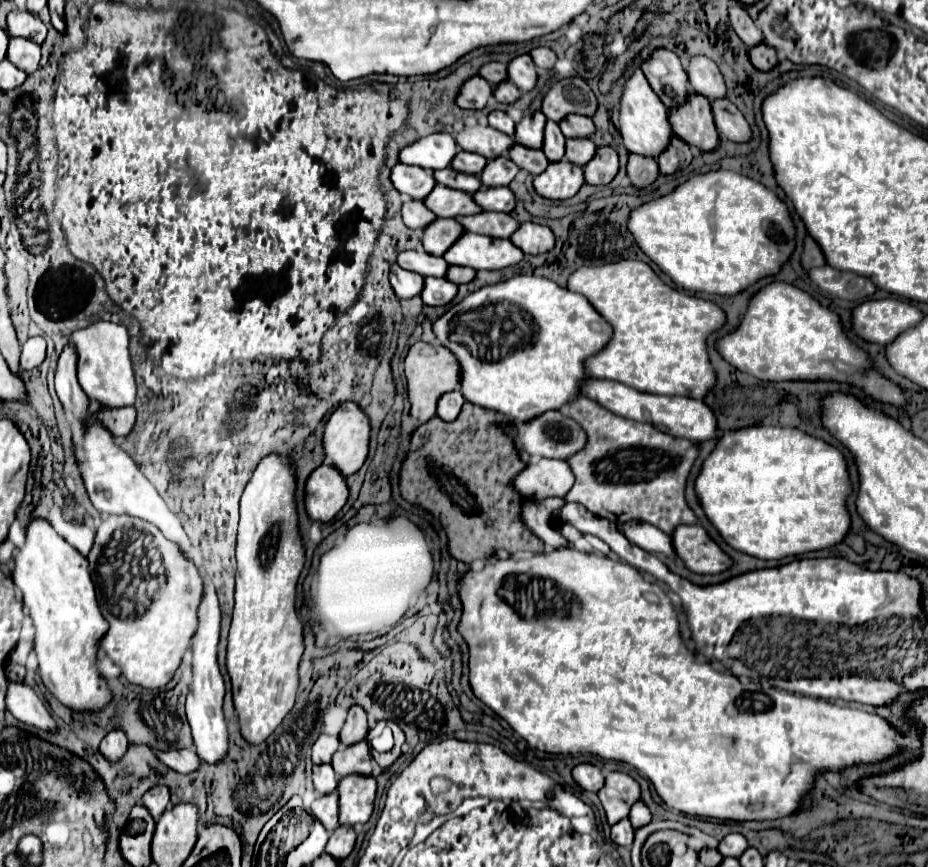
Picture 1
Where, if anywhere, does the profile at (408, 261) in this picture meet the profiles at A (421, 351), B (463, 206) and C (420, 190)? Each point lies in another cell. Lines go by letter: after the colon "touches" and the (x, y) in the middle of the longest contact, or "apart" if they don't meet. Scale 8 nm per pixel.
A: apart
B: apart
C: apart

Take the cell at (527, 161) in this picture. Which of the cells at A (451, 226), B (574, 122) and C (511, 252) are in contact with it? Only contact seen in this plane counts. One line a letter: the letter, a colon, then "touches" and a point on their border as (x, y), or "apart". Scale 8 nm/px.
A: apart
B: apart
C: apart

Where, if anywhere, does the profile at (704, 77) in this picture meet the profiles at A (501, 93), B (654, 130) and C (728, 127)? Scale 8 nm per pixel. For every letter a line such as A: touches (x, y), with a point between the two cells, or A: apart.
A: apart
B: apart
C: touches (718, 98)

